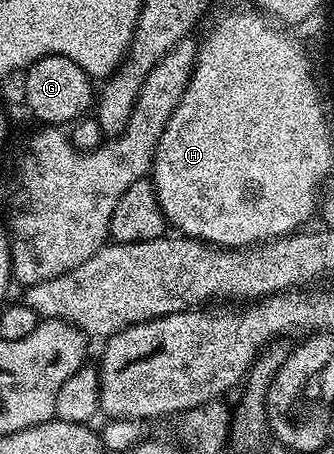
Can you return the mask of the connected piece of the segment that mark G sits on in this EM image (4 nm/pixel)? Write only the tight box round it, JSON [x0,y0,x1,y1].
[25,55,96,127]

